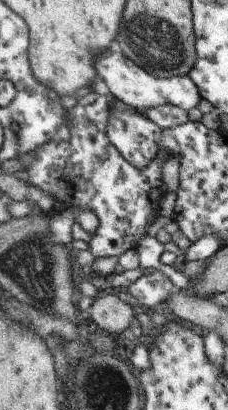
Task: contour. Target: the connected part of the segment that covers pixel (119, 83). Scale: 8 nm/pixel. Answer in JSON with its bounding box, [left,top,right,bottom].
[94,51,201,111]

